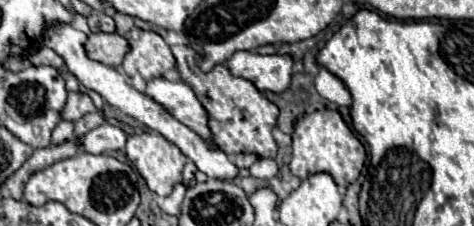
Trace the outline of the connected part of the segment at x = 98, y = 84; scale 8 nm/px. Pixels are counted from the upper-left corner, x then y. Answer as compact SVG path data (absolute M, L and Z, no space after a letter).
M56 24L56 26L48 26L46 34L44 34L44 44L48 48L52 48L54 52L58 52L64 62L66 62L66 68L78 78L78 82L86 88L86 90L94 90L98 92L112 108L132 116L134 120L142 122L144 126L148 126L150 130L162 134L166 140L170 140L172 144L176 144L194 164L200 172L204 172L206 176L212 176L212 178L220 178L220 180L230 180L234 176L238 176L238 168L226 158L226 154L222 150L208 150L206 142L192 130L188 130L188 126L180 124L176 118L172 118L172 114L160 106L156 100L152 100L150 96L138 92L136 88L132 88L122 74L118 74L114 68L110 66L104 66L100 62L94 62L86 56L86 50L84 50L84 42L88 40L88 36L76 28L72 28L70 24Z

